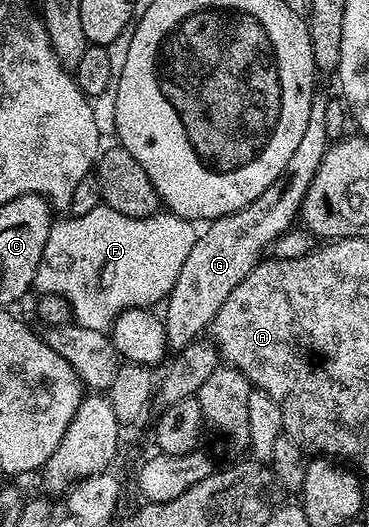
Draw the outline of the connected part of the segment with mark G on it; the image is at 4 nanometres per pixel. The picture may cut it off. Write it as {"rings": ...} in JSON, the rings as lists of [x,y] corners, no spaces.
{"rings":[[[314,94],[307,129],[303,129],[299,146],[295,148],[295,153],[291,153],[291,161],[287,161],[281,176],[259,198],[251,201],[251,205],[212,220],[206,226],[209,228],[198,234],[183,269],[179,269],[179,277],[175,280],[169,298],[163,303],[163,322],[170,348],[186,347],[188,343],[204,336],[215,313],[223,309],[223,301],[231,297],[231,289],[235,289],[235,285],[239,285],[247,273],[254,271],[272,248],[273,242],[298,222],[307,189],[311,189],[311,181],[315,181],[315,173],[331,146],[325,120],[328,105],[326,96]]]}

